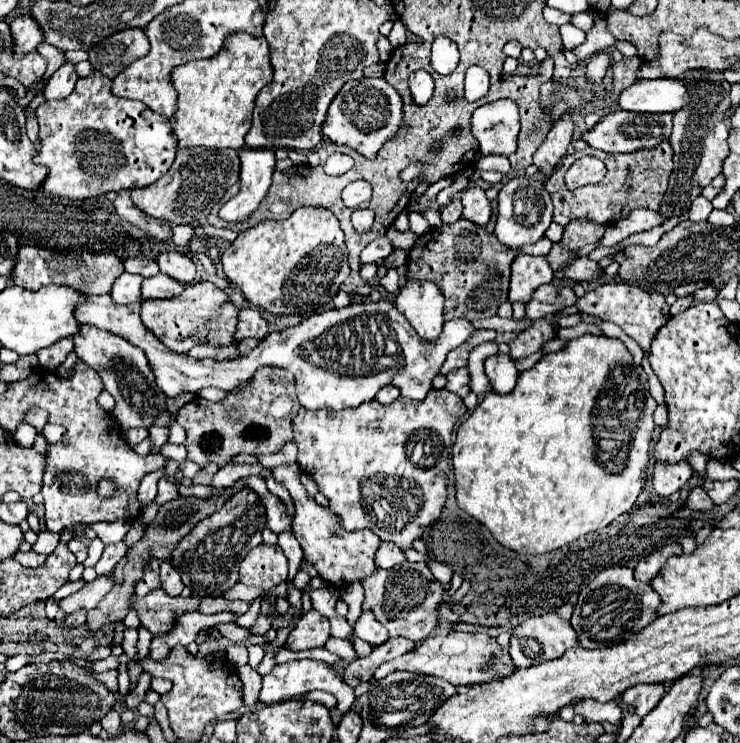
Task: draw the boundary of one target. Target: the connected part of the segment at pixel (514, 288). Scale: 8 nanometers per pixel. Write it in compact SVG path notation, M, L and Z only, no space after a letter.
M521 255L519 257L519 271L517 271L517 257L511 265L511 287L509 287L509 301L523 301L531 299L531 293L543 285L553 281L553 271L549 267L549 259L545 255Z

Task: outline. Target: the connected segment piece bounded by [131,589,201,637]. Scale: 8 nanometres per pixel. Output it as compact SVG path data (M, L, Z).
M157 589L149 593L145 599L135 597L131 609L137 611L141 625L145 625L155 637L167 635L173 627L177 617L181 617L187 611L199 611L201 597L173 597L165 589Z

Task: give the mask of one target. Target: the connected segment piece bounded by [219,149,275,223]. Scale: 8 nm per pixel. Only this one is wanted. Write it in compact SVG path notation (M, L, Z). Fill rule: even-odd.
M241 149L239 159L239 193L219 211L219 217L231 223L249 217L257 209L271 187L271 175L275 169L275 155L271 149Z

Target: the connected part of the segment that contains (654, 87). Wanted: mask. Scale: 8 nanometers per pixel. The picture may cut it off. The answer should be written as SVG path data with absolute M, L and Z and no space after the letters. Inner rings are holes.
M637 79L625 87L619 97L619 107L635 113L665 113L679 111L689 101L681 81L675 79Z

